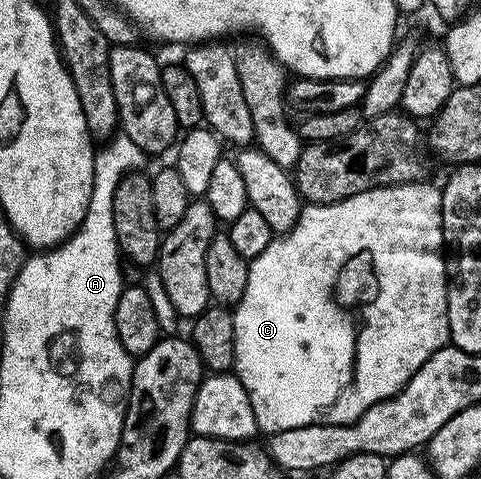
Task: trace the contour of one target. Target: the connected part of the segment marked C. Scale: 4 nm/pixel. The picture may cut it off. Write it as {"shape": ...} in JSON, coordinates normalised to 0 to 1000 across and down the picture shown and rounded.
{"shape":[[[892,378],[840,382],[827,390],[782,390],[763,403],[721,411],[703,424],[653,424],[626,434],[622,461],[593,491],[570,495],[563,511],[518,543],[514,603],[489,635],[489,754],[484,756],[497,806],[522,829],[522,854],[545,902],[565,904],[622,896],[649,883],[713,887],[736,883],[771,846],[811,833],[836,816],[850,789],[892,752],[915,724],[936,714],[933,664],[925,635],[929,597],[929,541],[921,530],[917,497],[917,401]]]}

